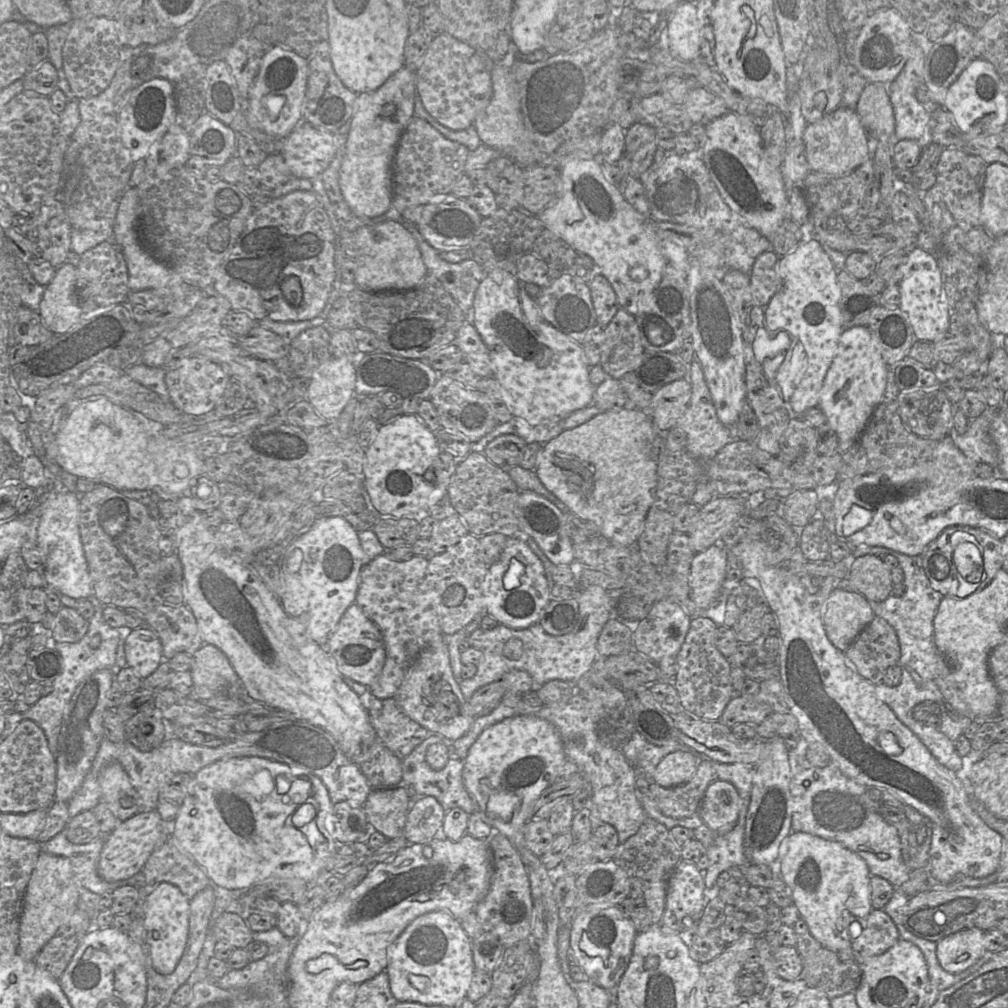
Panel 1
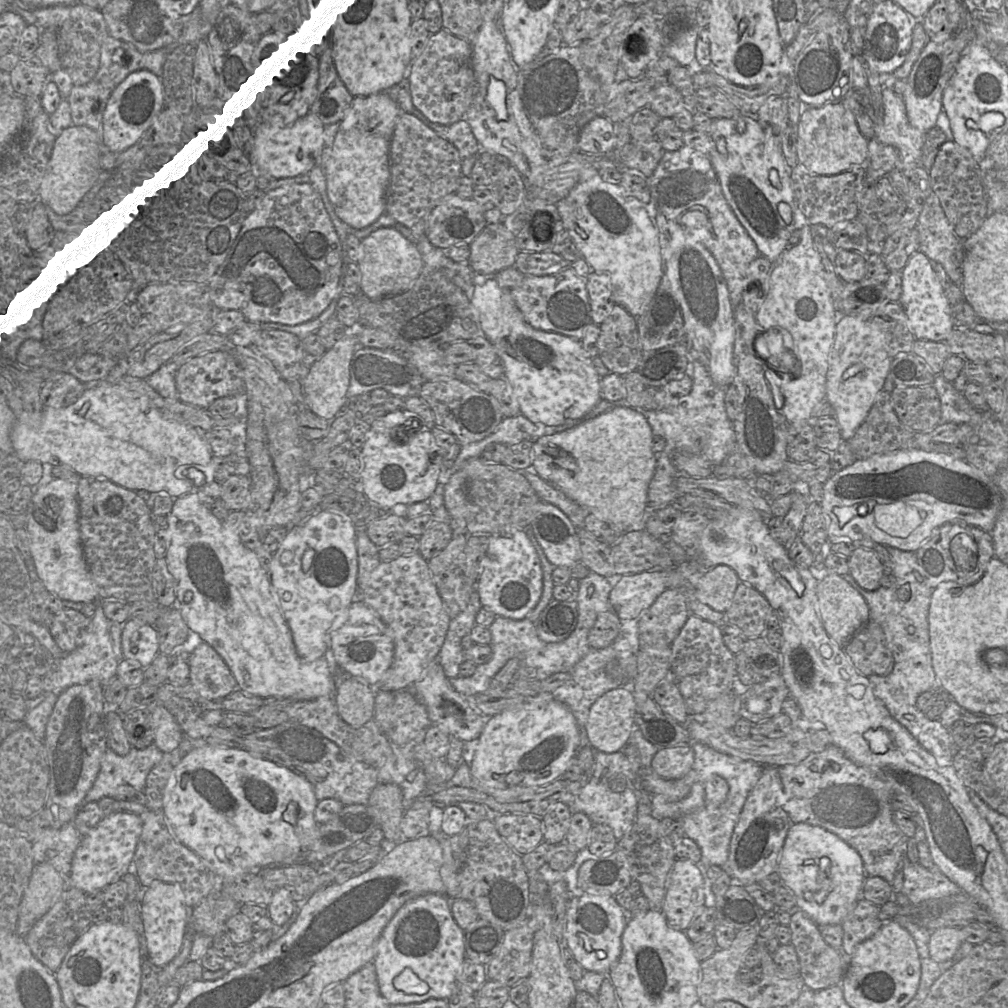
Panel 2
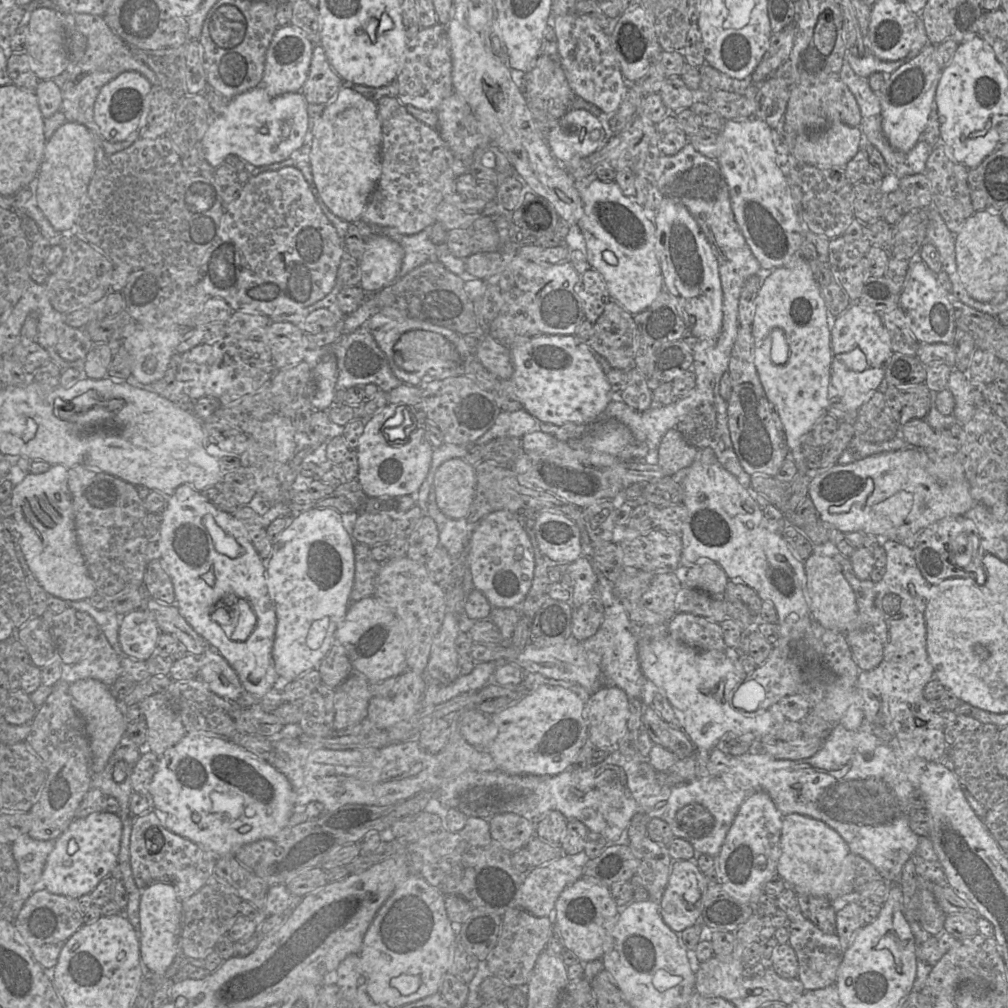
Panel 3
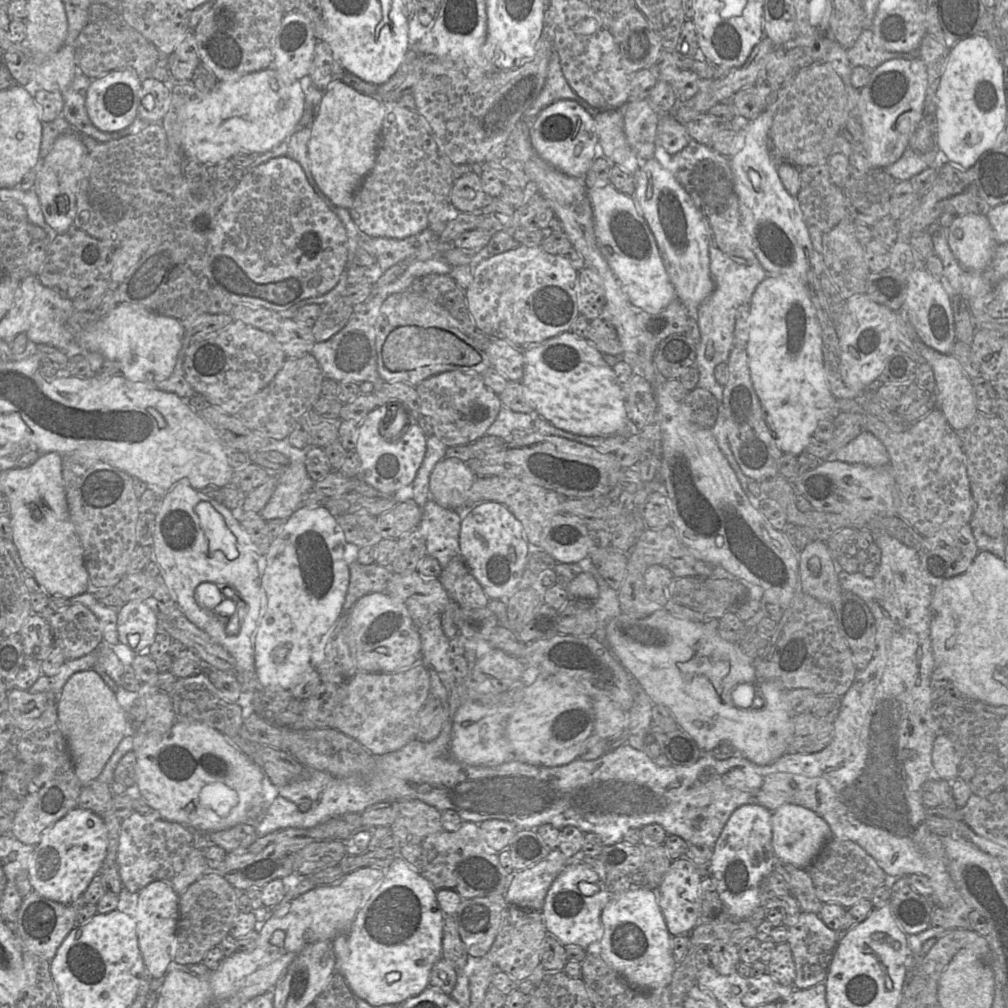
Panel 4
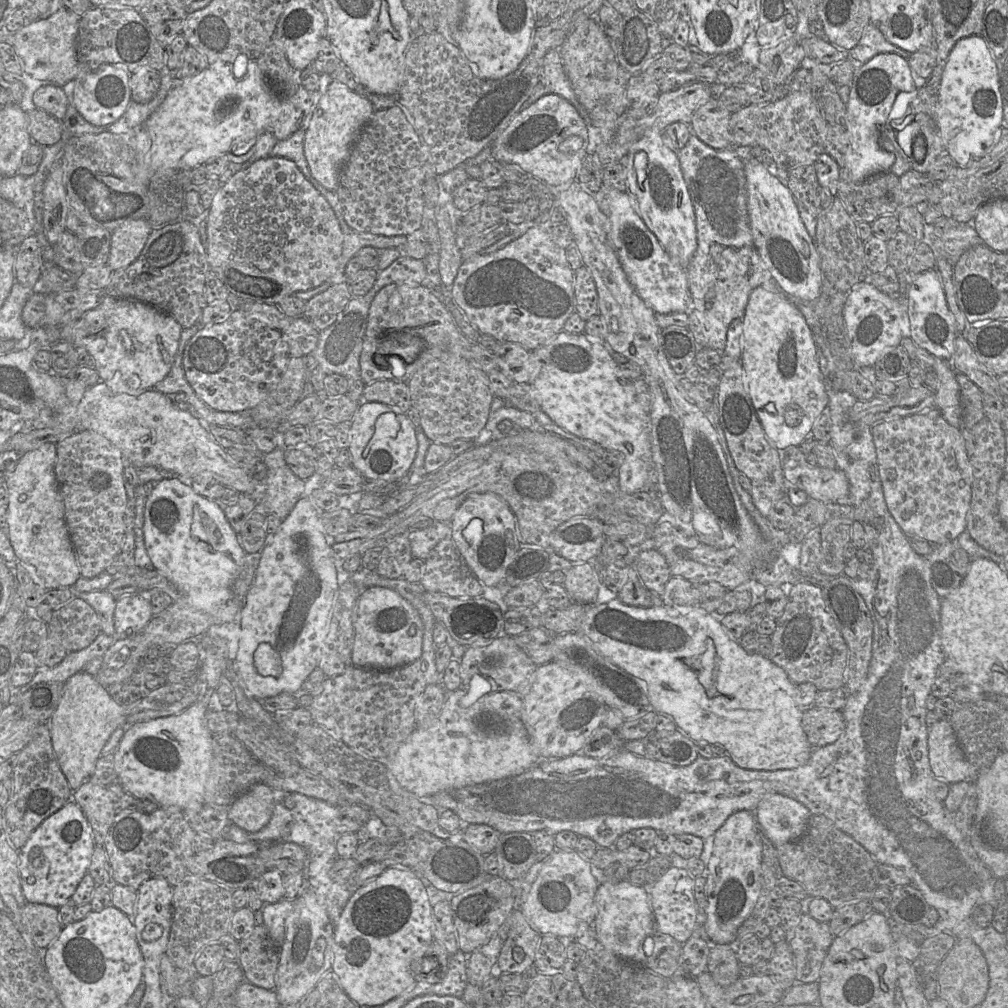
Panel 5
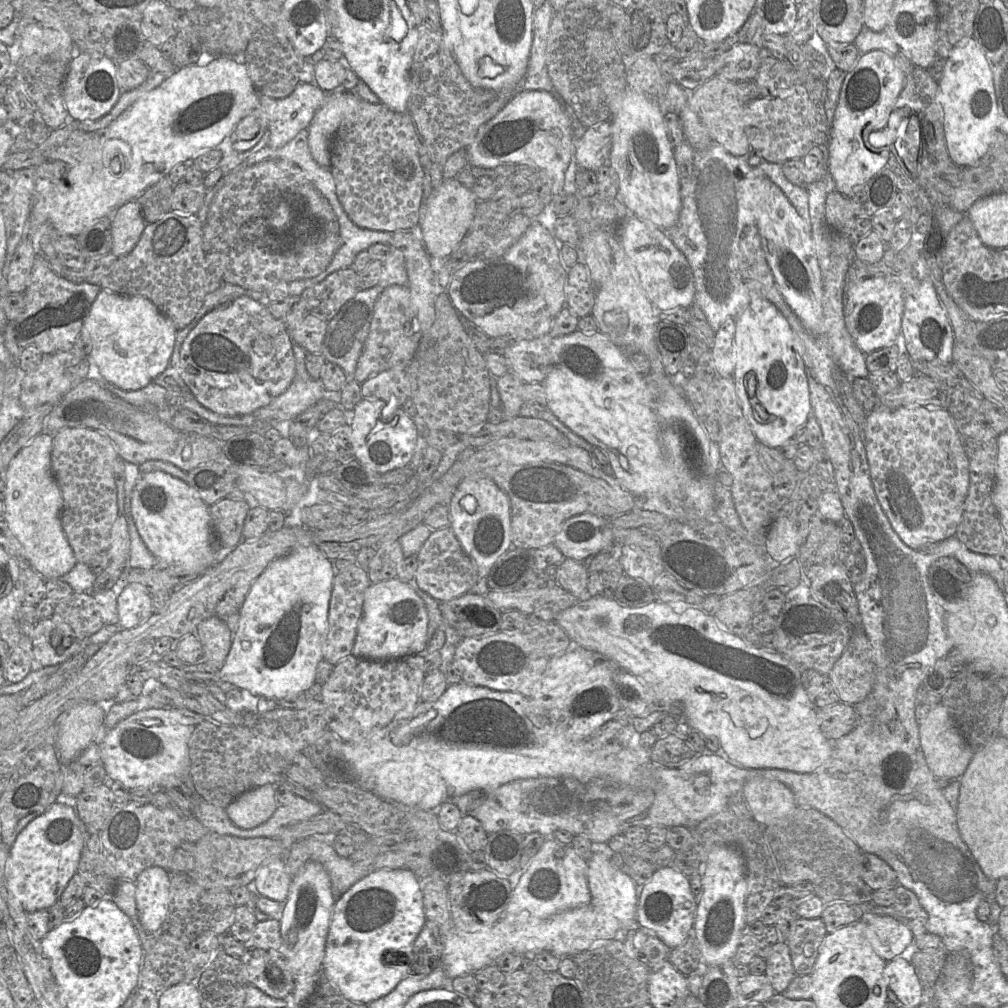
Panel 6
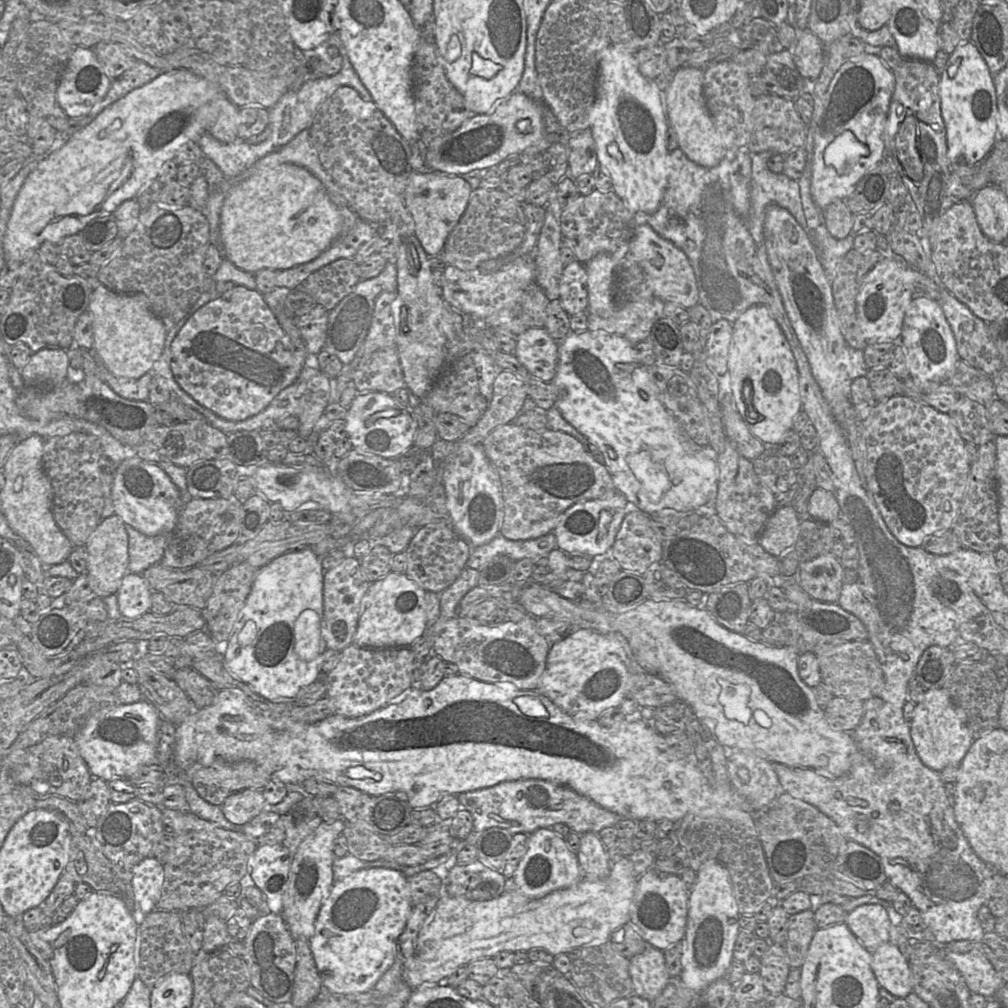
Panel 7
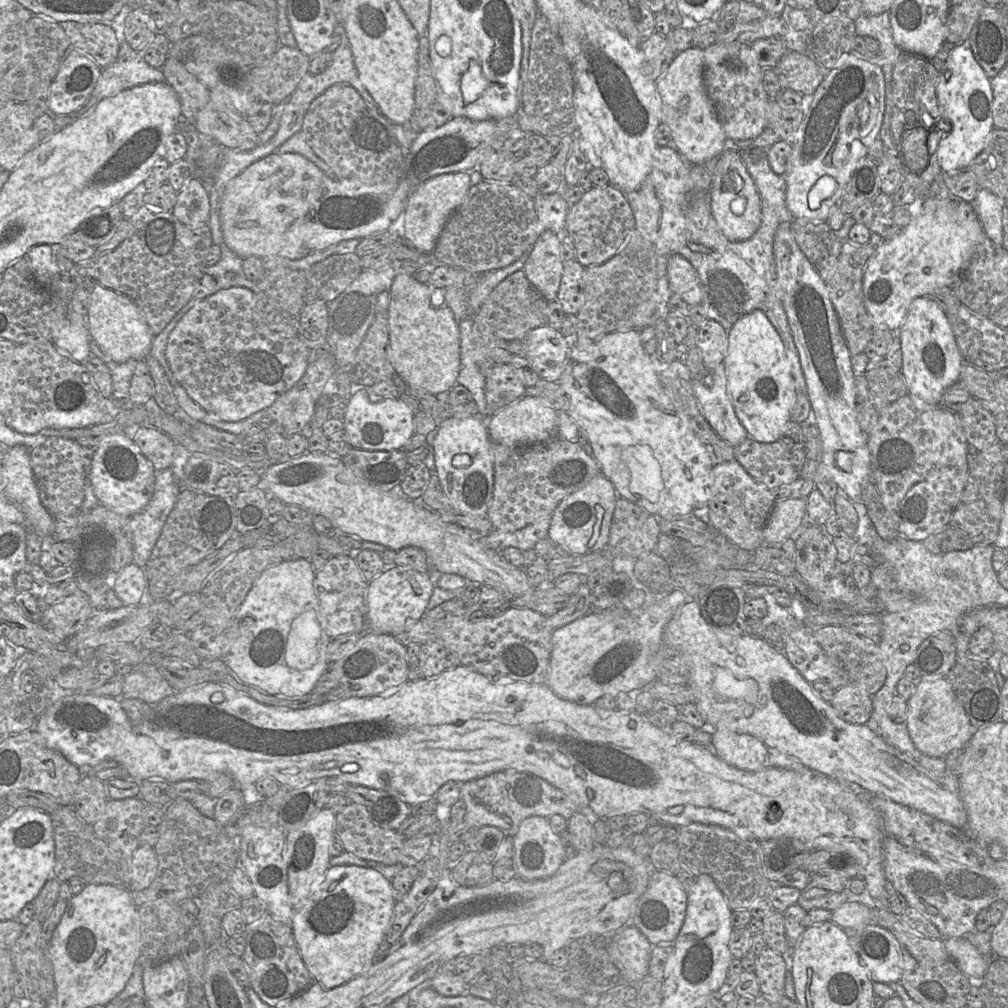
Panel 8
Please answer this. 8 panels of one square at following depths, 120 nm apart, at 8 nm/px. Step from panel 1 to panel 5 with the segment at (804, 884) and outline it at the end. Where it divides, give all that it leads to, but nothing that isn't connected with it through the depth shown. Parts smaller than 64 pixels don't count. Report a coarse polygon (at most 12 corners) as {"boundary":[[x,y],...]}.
{"boundary":[[781,794],[753,813],[774,846],[801,837],[812,815]]}

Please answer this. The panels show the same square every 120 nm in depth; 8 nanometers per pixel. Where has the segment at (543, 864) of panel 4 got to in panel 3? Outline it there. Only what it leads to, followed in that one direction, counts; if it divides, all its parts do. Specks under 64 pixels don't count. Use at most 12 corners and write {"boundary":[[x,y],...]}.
{"boundary":[[581,851],[522,875],[518,908],[549,917],[565,888],[583,877]]}

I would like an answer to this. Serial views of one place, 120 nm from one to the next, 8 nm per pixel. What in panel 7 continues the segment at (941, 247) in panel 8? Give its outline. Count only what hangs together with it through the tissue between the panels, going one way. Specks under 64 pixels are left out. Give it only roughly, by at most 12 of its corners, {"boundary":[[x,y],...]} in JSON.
{"boundary":[[885,257],[856,297],[868,343],[900,337],[918,270]]}

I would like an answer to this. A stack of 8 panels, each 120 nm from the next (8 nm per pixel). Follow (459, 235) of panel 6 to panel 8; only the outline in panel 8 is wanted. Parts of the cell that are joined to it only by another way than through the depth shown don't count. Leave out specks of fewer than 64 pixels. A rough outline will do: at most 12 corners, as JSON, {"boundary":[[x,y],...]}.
{"boundary":[[470,173],[435,176],[413,190],[404,237],[432,254],[462,204]]}

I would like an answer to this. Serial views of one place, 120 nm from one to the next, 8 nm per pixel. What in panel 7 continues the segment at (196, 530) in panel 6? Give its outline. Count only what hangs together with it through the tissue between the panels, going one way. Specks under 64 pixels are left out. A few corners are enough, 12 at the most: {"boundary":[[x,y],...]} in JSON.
{"boundary":[[136,454],[116,468],[115,515],[147,536],[174,533],[175,484]]}

